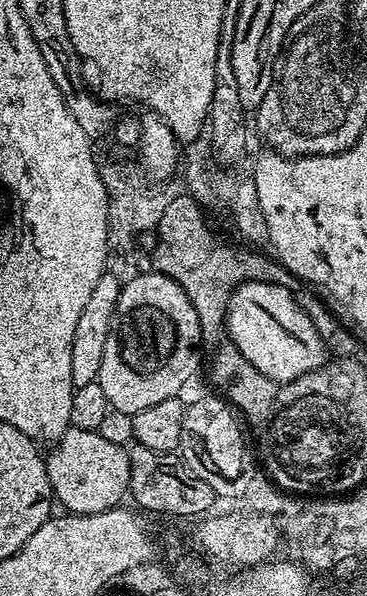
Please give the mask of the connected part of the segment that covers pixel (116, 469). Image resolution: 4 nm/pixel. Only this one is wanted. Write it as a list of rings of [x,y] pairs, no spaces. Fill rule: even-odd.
[[[70,429],[55,442],[45,457],[53,495],[66,514],[82,517],[118,508],[126,500],[131,479],[129,449],[103,439],[92,429]]]

